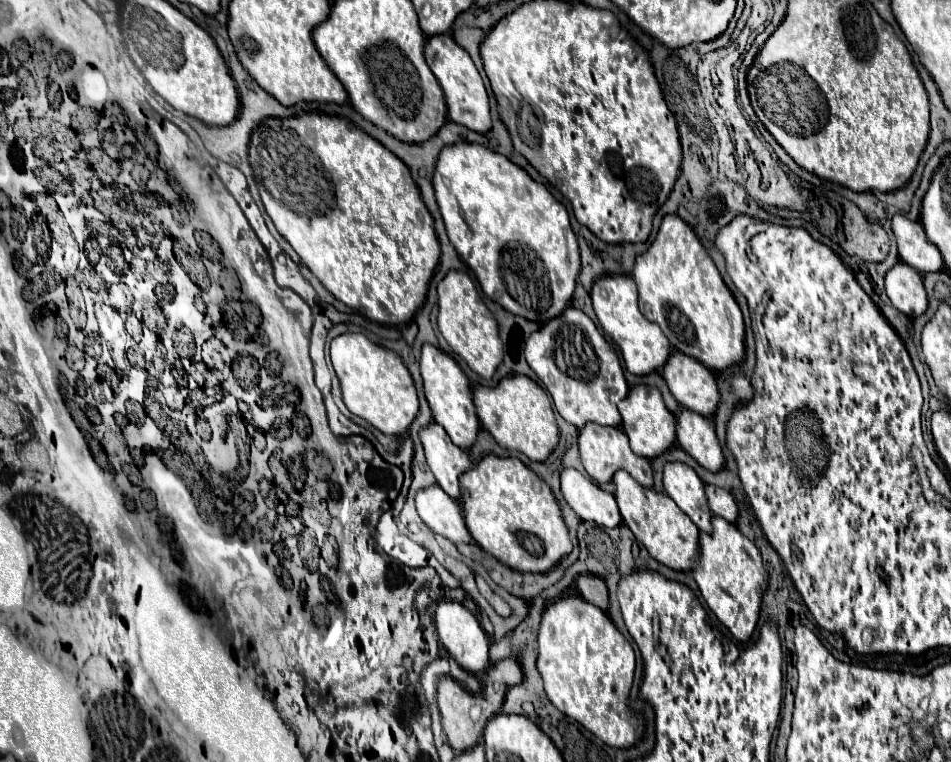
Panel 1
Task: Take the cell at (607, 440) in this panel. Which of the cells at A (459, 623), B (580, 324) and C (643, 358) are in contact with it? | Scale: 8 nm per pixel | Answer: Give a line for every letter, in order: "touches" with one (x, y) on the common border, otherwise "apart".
A: apart
B: touches (599, 424)
C: apart

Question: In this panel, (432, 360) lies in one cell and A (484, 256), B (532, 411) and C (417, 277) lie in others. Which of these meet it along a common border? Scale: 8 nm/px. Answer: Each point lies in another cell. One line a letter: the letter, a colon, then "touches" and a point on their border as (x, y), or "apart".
A: apart
B: touches (475, 408)
C: apart

